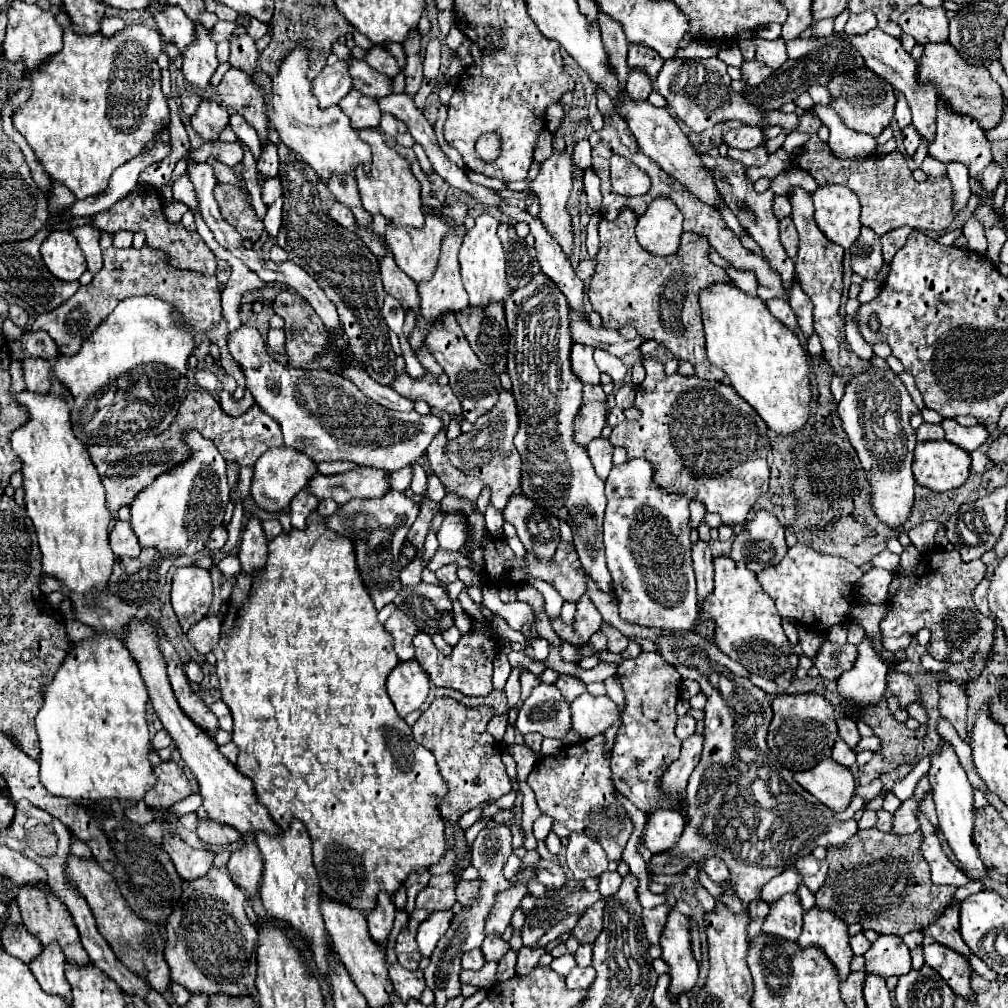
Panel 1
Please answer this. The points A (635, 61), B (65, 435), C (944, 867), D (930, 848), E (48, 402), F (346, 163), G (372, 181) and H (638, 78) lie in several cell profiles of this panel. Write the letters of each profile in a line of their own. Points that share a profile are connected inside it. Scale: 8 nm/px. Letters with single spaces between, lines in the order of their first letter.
A
B E
C D
F
G
H

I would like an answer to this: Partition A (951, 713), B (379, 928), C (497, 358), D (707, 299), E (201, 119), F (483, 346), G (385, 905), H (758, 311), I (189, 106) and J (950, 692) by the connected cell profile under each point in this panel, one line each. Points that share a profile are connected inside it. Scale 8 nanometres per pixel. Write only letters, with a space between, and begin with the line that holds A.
A J
B G
C F
D H
E
I

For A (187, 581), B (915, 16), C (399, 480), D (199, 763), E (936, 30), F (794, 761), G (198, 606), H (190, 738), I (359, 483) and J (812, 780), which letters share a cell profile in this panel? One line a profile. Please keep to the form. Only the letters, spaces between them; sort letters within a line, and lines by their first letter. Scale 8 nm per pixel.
A G
B E
C
D H
F
I
J

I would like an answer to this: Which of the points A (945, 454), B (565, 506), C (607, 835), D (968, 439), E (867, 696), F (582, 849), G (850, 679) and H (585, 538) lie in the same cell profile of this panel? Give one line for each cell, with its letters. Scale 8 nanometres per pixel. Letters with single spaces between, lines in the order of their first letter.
A
B H
C
D
E G
F

